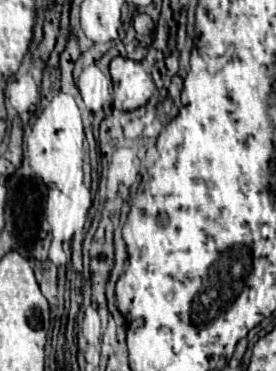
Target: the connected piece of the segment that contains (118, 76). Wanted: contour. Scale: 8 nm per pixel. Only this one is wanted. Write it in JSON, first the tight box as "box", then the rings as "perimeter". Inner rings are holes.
{"box":[111,57,155,111],"perimeter":[[[115,57],[111,61],[111,77],[115,91],[113,105],[121,111],[145,105],[155,91],[155,83],[143,65],[125,57]]]}

